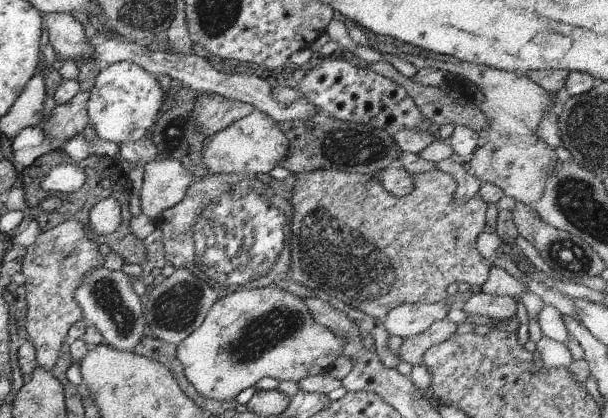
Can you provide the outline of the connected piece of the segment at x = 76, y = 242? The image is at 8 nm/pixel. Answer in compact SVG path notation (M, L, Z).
M69 219L46 232L41 232L35 242L26 249L24 255L22 272L27 281L25 287L29 313L26 318L27 340L34 345L37 367L46 372L51 372L53 369L57 355L61 351L61 345L68 339L67 331L71 325L83 319L81 308L73 299L74 289L80 284L80 279L86 271L104 265L104 257L98 251L99 245L87 238L87 229L81 222Z

